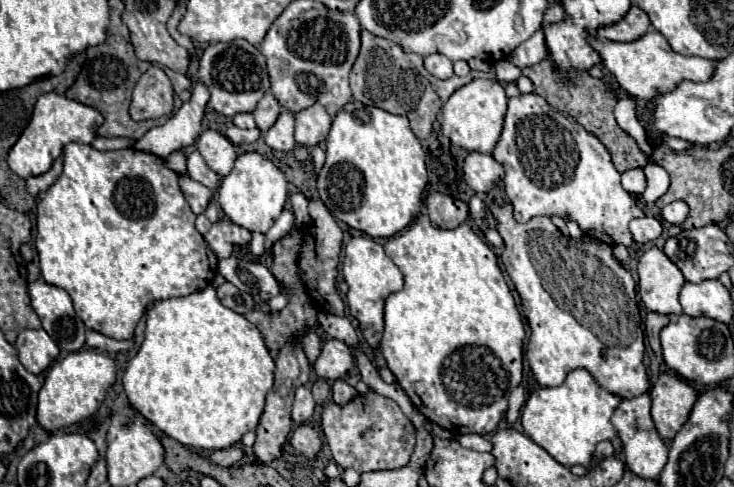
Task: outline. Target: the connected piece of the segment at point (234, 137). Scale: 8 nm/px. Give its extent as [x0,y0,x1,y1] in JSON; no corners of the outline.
[222,126,260,144]

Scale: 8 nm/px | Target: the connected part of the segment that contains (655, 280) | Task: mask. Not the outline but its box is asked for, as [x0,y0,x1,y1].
[638,246,686,316]

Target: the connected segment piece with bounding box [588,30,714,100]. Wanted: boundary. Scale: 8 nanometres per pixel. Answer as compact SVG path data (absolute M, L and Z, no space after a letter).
M648 30L644 36L640 36L634 42L612 42L612 40L600 40L594 34L588 34L588 44L600 54L602 66L618 80L618 84L632 96L650 100L656 96L656 92L670 92L676 88L682 80L692 82L706 82L714 74L714 62L704 60L698 56L682 56L672 52L666 38L656 32Z

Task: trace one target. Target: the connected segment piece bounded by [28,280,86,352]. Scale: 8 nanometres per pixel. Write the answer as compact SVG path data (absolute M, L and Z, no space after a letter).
M36 280L28 286L32 308L36 310L42 328L66 352L84 348L84 322L74 312L72 300L66 290Z

